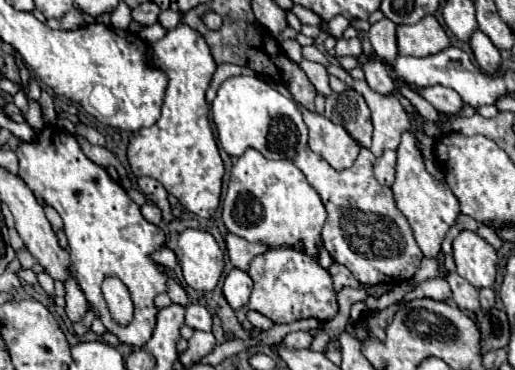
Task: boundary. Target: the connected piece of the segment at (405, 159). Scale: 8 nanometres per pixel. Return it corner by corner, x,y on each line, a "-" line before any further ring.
403,131
403,139
397,147
397,179
391,191
395,195
397,207
407,217
423,255
427,259
433,259
441,249
445,233
451,229
451,225
455,225
455,219
459,215
459,201
445,181
431,179
431,173
423,167
423,155
417,149
417,141
409,131

